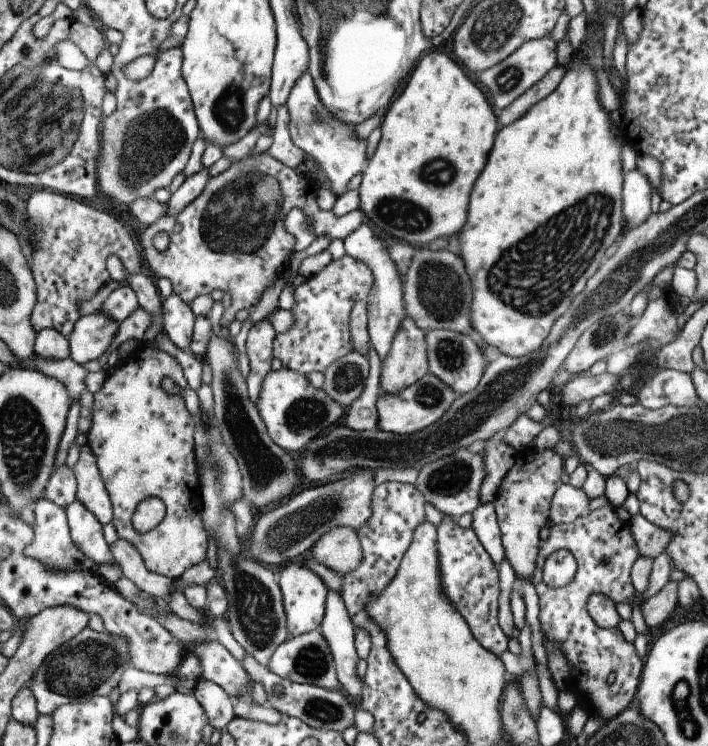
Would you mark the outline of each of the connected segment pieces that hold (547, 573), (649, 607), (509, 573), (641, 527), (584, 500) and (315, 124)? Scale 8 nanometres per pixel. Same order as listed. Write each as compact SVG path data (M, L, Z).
M557 550L549 554L549 558L543 564L543 584L549 588L563 588L571 582L571 578L577 572L577 562L567 550Z
M667 582L655 596L647 598L641 606L641 618L647 628L659 626L673 612L677 604L677 582Z
M503 558L503 562L497 568L499 572L499 598L497 598L497 622L501 626L501 632L507 638L507 650L511 654L519 654L519 644L515 638L511 638L513 632L513 616L511 616L511 606L509 606L509 594L515 588L515 574L509 566L509 562Z
M641 514L631 516L627 524L639 558L657 558L673 538L671 532L649 524Z
M569 484L559 486L551 498L549 522L551 524L571 524L577 518L589 514L589 498L583 490L577 490Z
M305 74L293 88L291 98L287 102L289 114L291 114L291 124L289 124L289 134L291 140L297 148L301 148L305 154L309 154L313 160L317 160L317 164L325 170L325 174L331 178L333 182L333 192L337 196L343 196L349 190L349 182L351 178L355 178L357 174L363 174L369 160L367 160L367 148L369 142L359 138L357 134L357 126L339 120L337 116L331 114L331 110L327 110L327 104L323 104L315 78L313 74Z

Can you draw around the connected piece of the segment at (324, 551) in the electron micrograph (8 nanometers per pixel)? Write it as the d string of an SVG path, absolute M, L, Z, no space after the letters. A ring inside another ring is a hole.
M339 526L325 534L317 548L313 548L313 560L329 566L341 576L353 574L365 562L361 536L351 526Z

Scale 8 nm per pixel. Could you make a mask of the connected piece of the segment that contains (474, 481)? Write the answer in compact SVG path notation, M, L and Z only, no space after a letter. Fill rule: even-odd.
M457 448L455 452L451 452L451 456L447 454L443 458L425 464L419 470L413 486L417 488L417 492L421 492L425 504L431 504L439 514L447 514L453 520L457 520L465 514L471 514L477 506L481 506L479 490L483 478L485 478L485 462L481 454L471 454L467 448Z

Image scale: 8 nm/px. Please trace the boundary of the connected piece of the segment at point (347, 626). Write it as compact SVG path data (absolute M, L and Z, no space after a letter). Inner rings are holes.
M337 590L329 592L329 604L325 612L325 622L321 624L321 632L325 634L325 640L329 640L329 648L333 648L343 692L351 700L359 700L365 682L359 680L357 674L357 662L361 660L357 652L357 630L345 606L343 594Z

